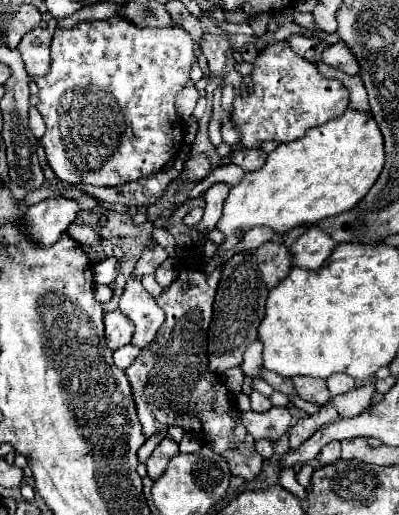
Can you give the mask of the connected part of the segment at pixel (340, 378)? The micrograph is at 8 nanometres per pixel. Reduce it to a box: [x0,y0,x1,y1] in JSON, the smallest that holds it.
[327,374,355,396]

